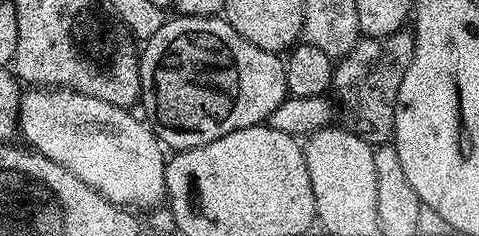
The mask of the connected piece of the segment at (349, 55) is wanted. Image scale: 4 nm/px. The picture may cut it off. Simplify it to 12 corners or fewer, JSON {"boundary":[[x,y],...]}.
{"boundary":[[414,32],[360,36],[333,93],[368,143],[395,131]]}

